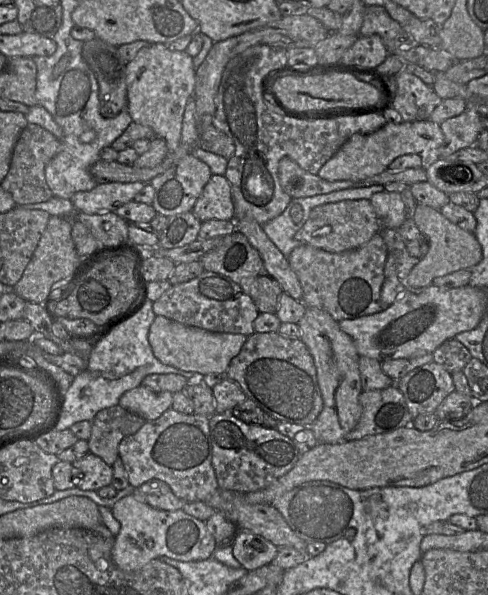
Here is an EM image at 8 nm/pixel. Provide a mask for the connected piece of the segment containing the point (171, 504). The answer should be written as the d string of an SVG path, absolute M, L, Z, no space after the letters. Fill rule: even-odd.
M149 480L135 488L131 495L153 508L164 511L182 510L187 503L178 498L169 485L161 480Z

